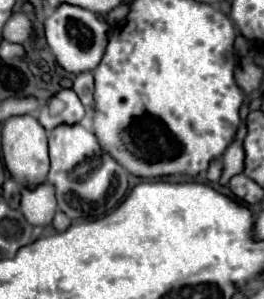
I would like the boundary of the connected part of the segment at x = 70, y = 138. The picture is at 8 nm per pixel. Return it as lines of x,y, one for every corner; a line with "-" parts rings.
79,123
73,127
61,125
49,131
49,157
51,157
51,171
49,171
47,181
55,189
59,209
73,221
83,219
83,217
85,219
103,217
107,211
99,209
101,201
105,199
113,181
117,177
125,177
127,173
111,155
107,155
101,149
95,135

